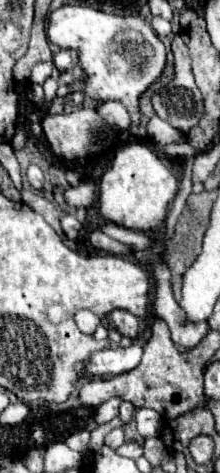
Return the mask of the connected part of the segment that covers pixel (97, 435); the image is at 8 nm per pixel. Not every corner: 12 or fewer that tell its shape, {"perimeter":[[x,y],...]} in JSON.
{"perimeter":[[111,420],[91,432],[91,450],[97,452],[103,446],[103,438],[123,422]]}

